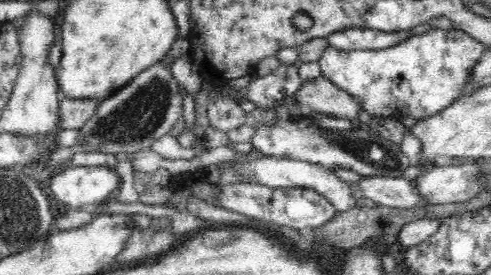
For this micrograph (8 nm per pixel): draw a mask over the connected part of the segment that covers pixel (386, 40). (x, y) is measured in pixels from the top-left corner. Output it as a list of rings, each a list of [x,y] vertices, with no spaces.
[[[352,28],[328,35],[329,47],[340,50],[378,50],[398,46],[411,37],[408,30],[384,32],[372,29]]]

